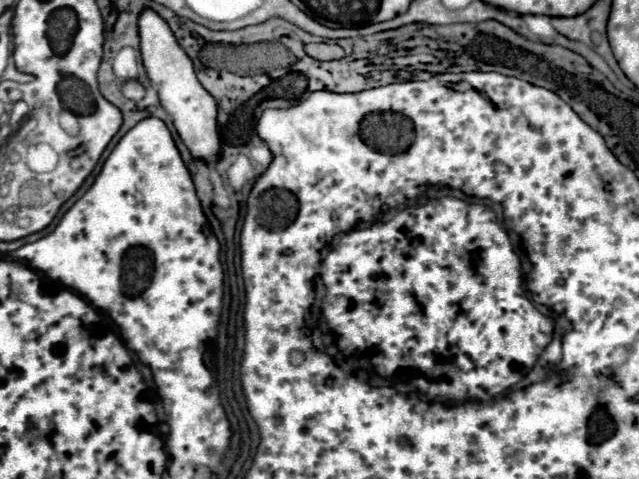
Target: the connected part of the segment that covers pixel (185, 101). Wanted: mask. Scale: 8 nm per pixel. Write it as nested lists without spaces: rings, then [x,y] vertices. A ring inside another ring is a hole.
[[[144,9],[138,19],[138,31],[140,31],[140,55],[146,69],[148,79],[152,85],[156,85],[158,99],[162,107],[172,117],[172,123],[182,139],[182,143],[188,147],[194,159],[200,159],[204,163],[216,163],[220,159],[220,139],[216,131],[216,101],[214,97],[202,87],[198,81],[190,57],[184,53],[184,49],[178,45],[176,37],[172,35],[168,23],[156,15],[152,9]]]

